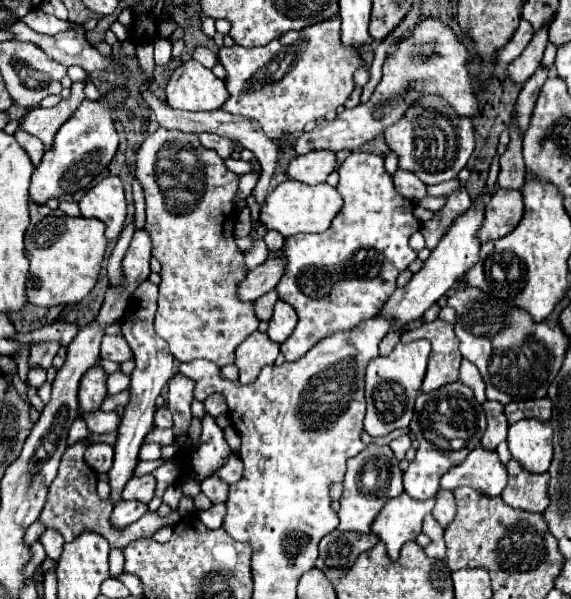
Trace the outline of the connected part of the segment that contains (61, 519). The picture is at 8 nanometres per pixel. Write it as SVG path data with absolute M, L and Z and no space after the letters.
M79 441L73 447L69 447L63 457L61 457L61 465L57 471L57 477L53 479L51 487L49 487L49 499L45 503L45 509L41 513L41 521L45 523L47 529L57 529L65 541L73 541L75 537L79 537L79 533L83 531L93 531L103 535L111 547L127 547L131 541L141 539L141 537L153 537L153 533L157 533L161 527L169 527L169 525L177 525L179 523L179 513L171 511L167 517L159 517L157 513L145 513L137 523L117 531L109 517L111 517L111 501L101 501L97 495L97 473L85 463L83 453L85 453L87 443Z

